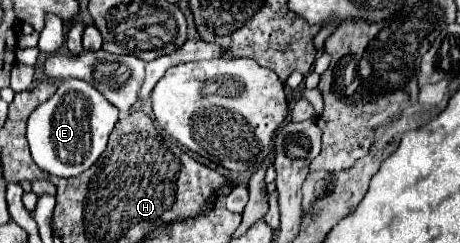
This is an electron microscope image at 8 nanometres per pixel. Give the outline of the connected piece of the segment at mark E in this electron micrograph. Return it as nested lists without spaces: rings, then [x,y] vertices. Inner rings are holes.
[[[65,79],[57,93],[41,103],[29,117],[27,141],[33,161],[55,177],[77,177],[101,157],[117,123],[119,111],[93,85],[81,79]]]

